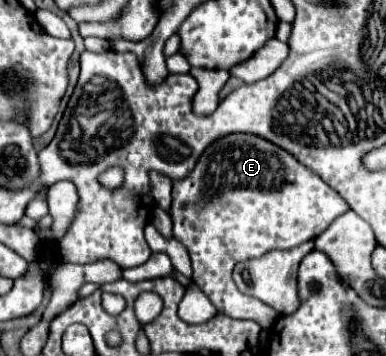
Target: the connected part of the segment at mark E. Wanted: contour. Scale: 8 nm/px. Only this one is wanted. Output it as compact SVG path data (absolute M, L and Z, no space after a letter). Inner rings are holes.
M227 135L205 149L189 177L173 183L173 203L169 215L173 219L173 237L189 251L193 281L207 293L217 311L237 319L253 319L267 329L277 319L275 309L255 297L243 295L231 277L233 267L239 261L255 259L267 251L293 249L305 241L311 241L345 211L349 211L347 201L281 147L255 135Z

